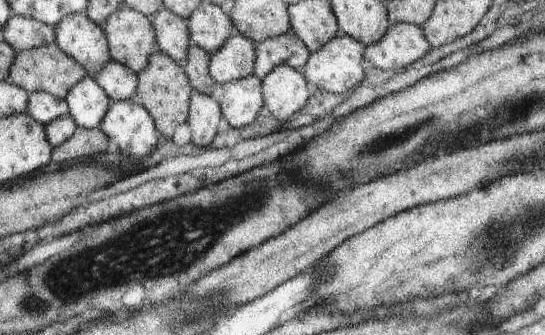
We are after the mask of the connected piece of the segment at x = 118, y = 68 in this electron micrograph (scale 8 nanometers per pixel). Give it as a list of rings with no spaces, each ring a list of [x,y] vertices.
[[[112,59],[103,63],[92,78],[107,92],[112,101],[136,101],[137,74],[127,65]]]

